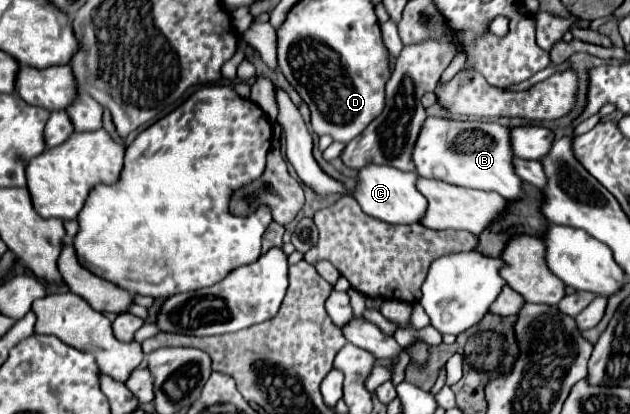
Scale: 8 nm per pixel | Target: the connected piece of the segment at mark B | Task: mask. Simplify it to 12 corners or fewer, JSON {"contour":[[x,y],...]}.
{"contour":[[427,118],[417,174],[517,202],[511,128]]}

